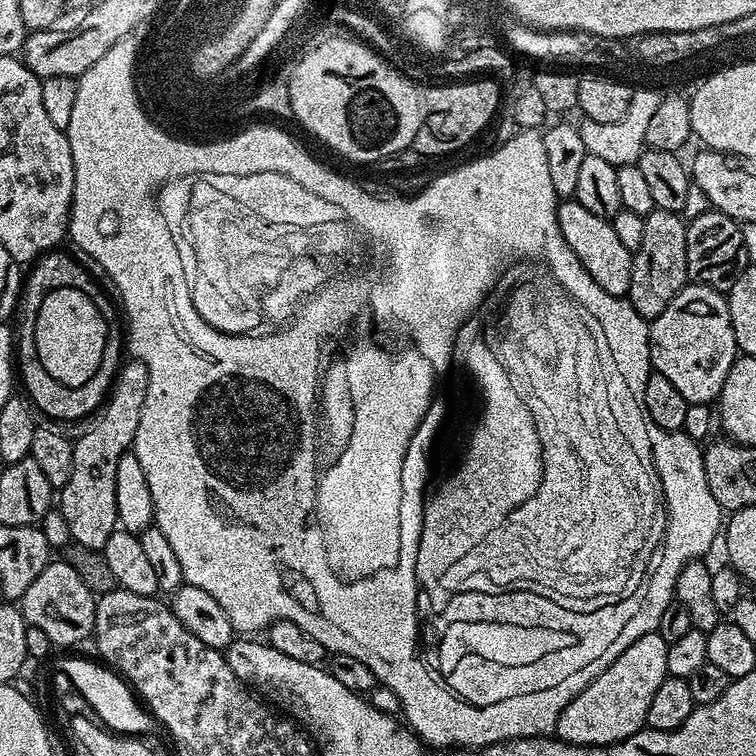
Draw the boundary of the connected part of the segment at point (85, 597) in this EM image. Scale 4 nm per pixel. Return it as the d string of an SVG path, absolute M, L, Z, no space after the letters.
M56 558L46 565L38 578L34 578L30 590L26 590L24 597L18 601L18 607L31 627L42 630L42 634L46 634L54 646L60 646L76 644L93 635L96 601L97 597L88 589L86 582L78 578L78 570L65 564L63 559Z

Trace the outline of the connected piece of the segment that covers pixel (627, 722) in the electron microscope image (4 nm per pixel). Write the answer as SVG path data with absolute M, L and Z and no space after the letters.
M659 631L647 632L638 638L638 642L630 642L630 646L626 646L626 650L622 650L622 654L618 654L618 658L614 658L614 662L610 662L610 666L578 694L578 698L571 700L566 710L562 710L555 735L568 744L583 748L606 748L641 731L646 725L650 702L668 676L668 646Z

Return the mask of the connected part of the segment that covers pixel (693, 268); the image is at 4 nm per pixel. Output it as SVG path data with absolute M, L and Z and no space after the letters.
M709 210L700 216L693 216L686 227L686 262L689 281L705 284L718 292L727 293L734 286L750 261L744 245L744 229L726 214Z

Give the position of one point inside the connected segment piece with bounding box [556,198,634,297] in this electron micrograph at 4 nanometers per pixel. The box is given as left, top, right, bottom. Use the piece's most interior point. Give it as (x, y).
(591, 236)

